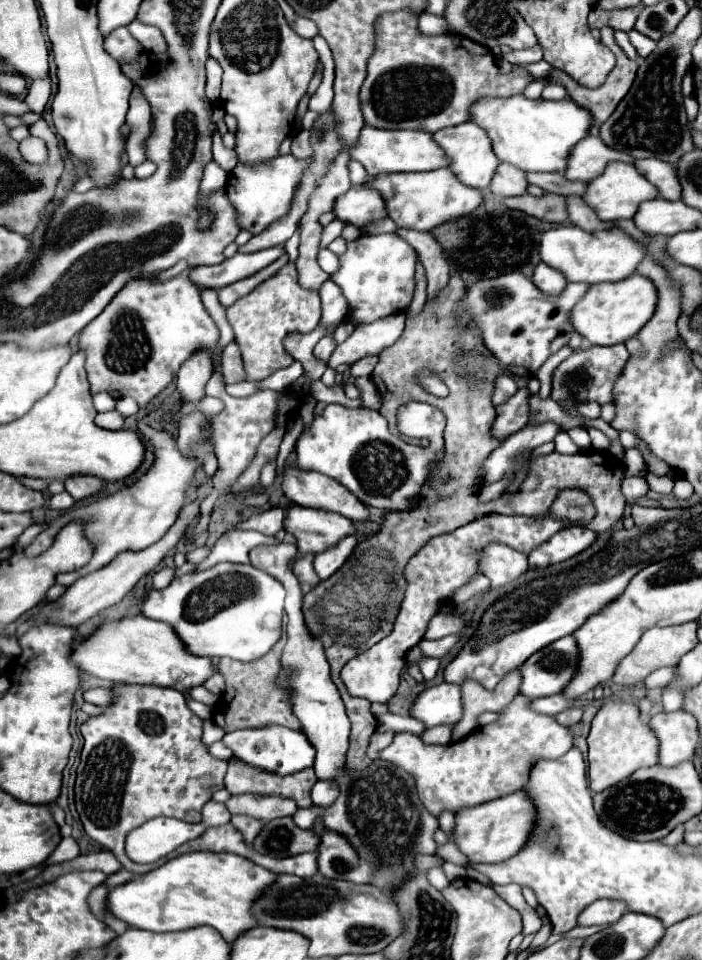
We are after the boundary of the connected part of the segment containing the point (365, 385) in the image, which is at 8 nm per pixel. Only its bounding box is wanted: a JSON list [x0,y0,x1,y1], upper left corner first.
[355,377,381,411]

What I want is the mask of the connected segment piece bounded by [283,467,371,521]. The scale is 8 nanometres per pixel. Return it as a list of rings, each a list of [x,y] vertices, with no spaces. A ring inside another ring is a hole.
[[[299,467],[285,469],[283,475],[285,495],[303,507],[339,513],[351,521],[369,521],[369,509],[335,479],[321,473],[303,473]]]

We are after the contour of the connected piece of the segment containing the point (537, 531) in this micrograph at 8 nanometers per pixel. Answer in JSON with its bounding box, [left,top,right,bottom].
[341,489,595,703]

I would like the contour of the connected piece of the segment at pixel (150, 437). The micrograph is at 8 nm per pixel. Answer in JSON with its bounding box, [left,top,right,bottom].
[27,425,201,587]

